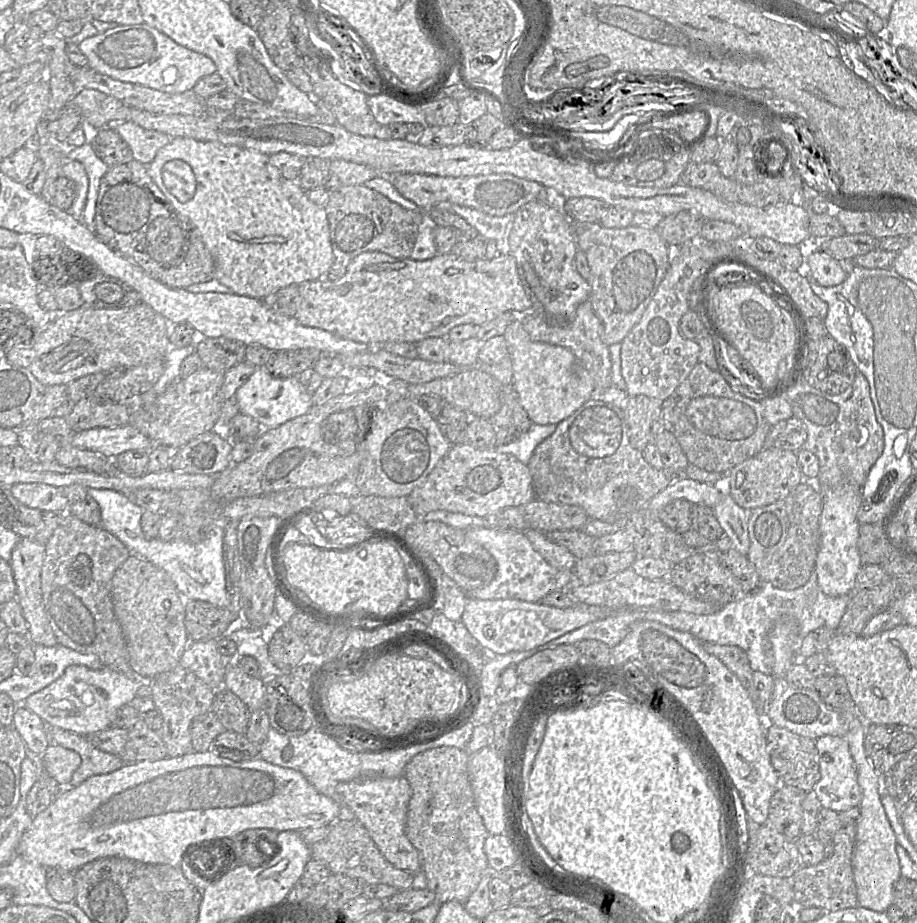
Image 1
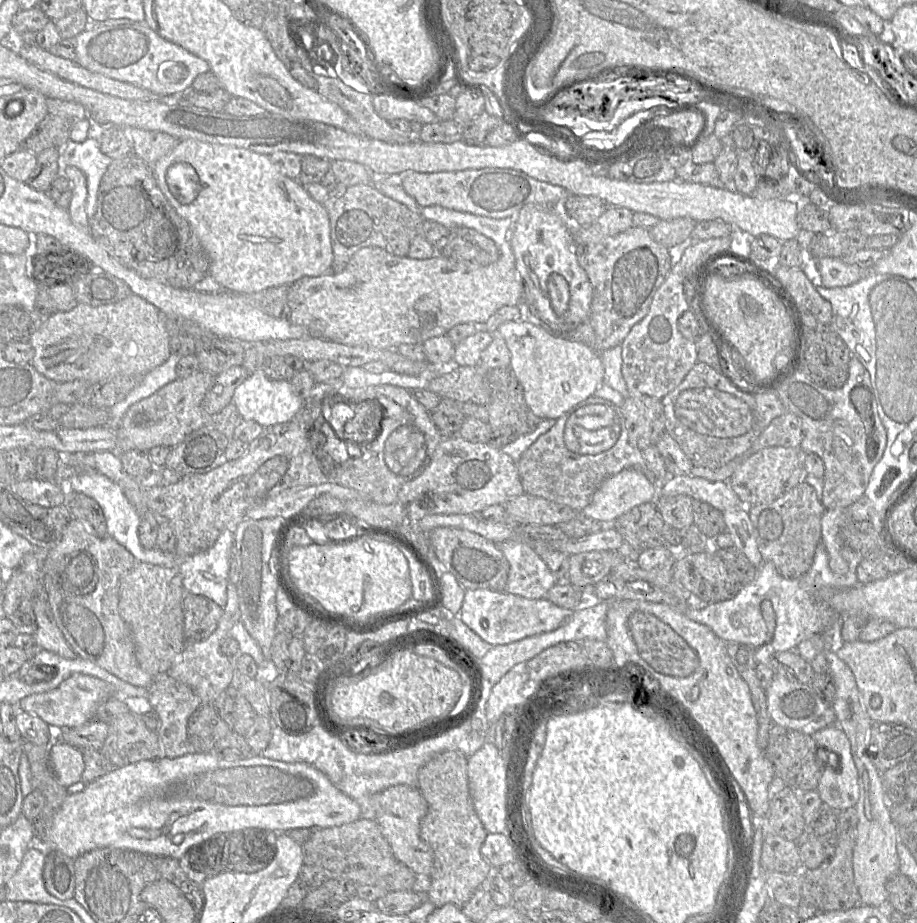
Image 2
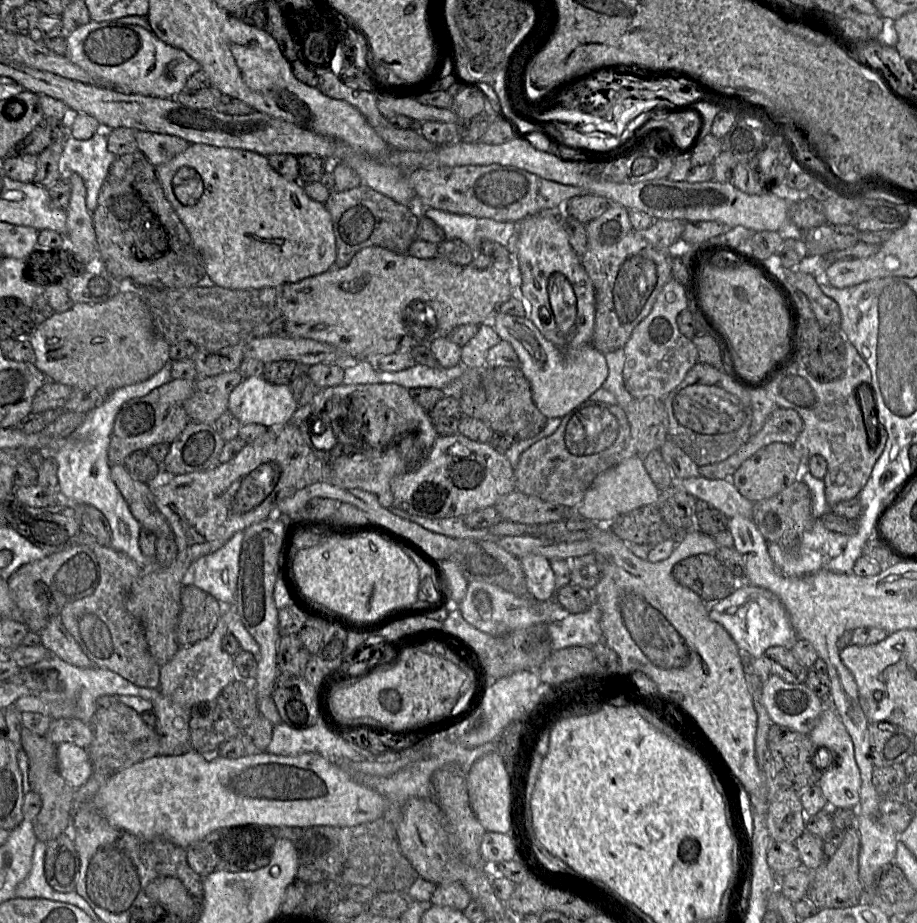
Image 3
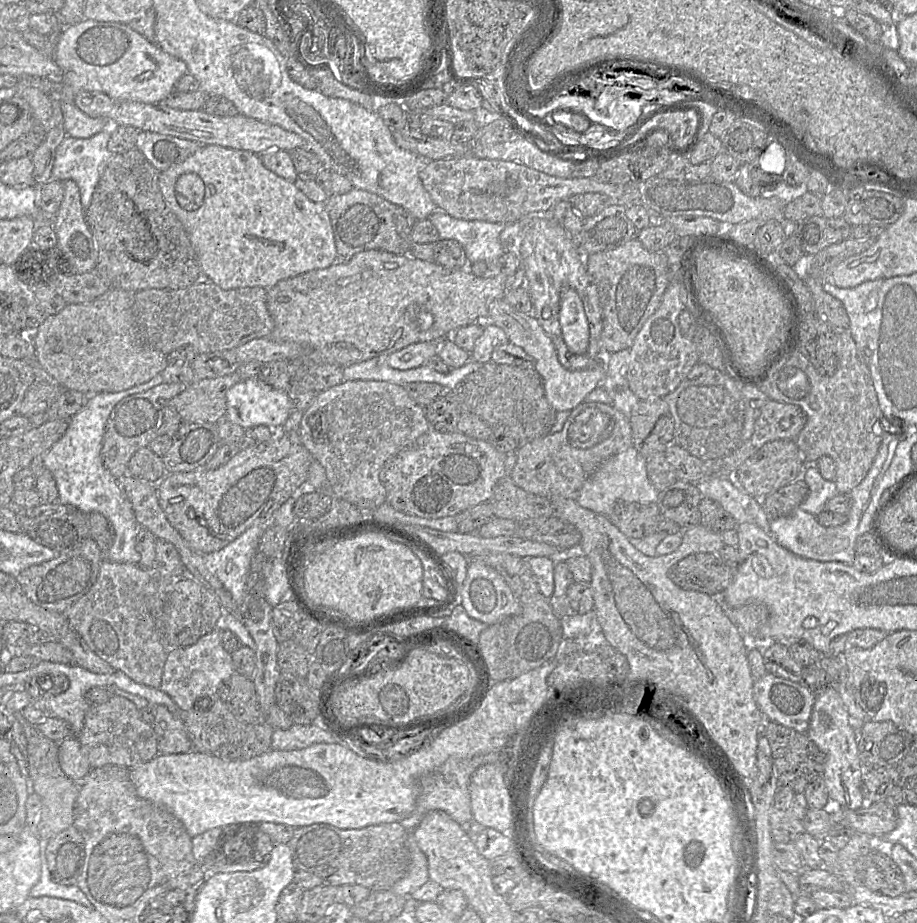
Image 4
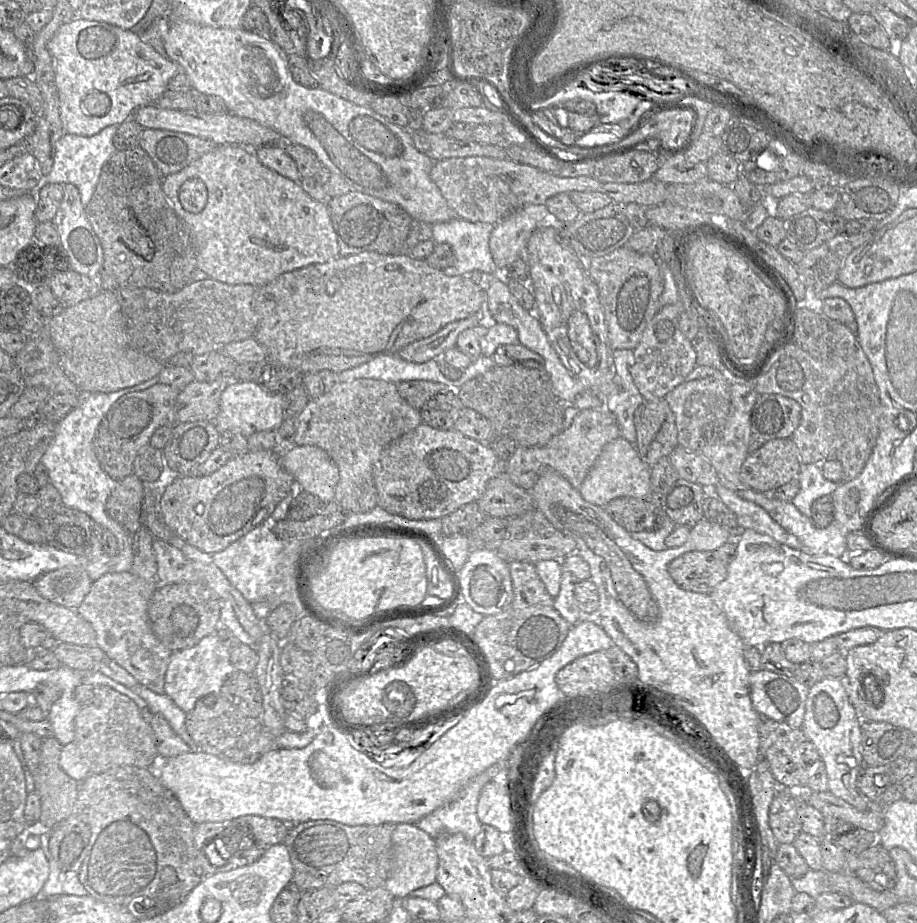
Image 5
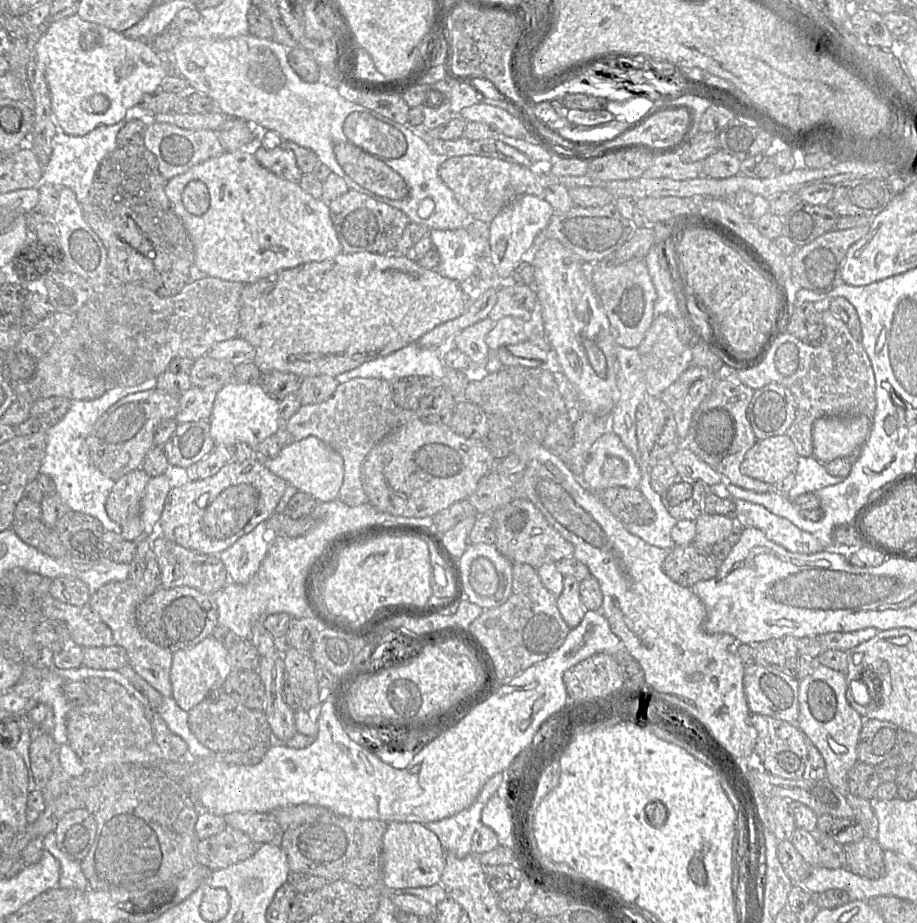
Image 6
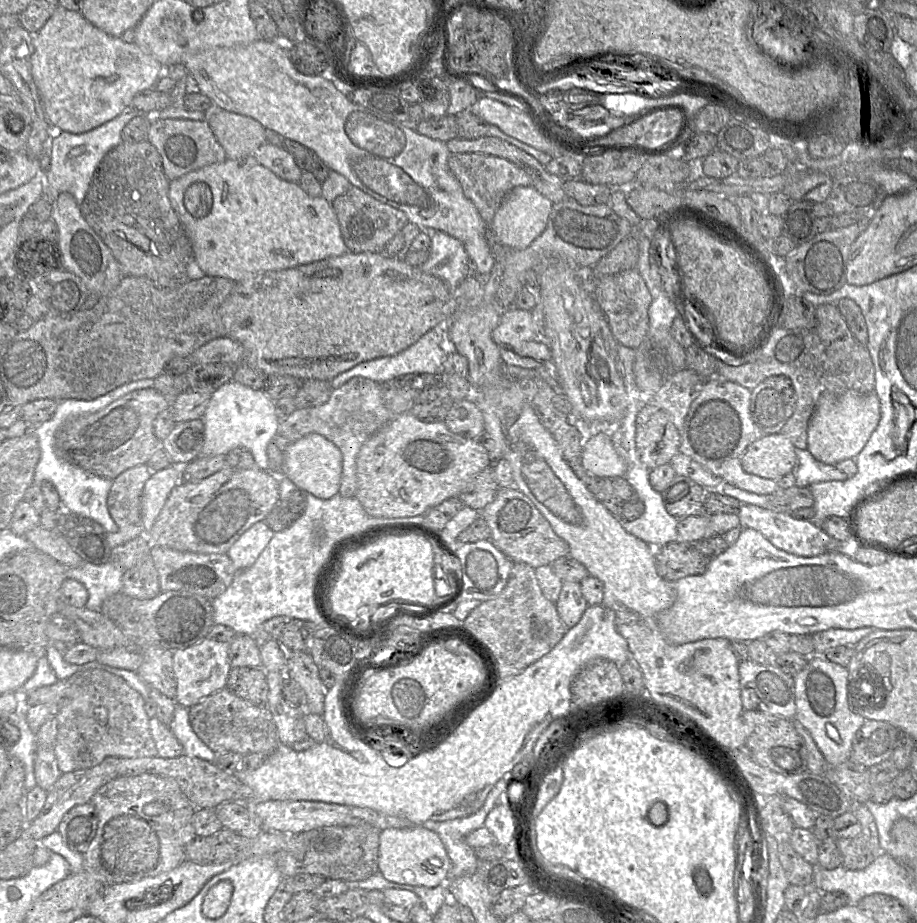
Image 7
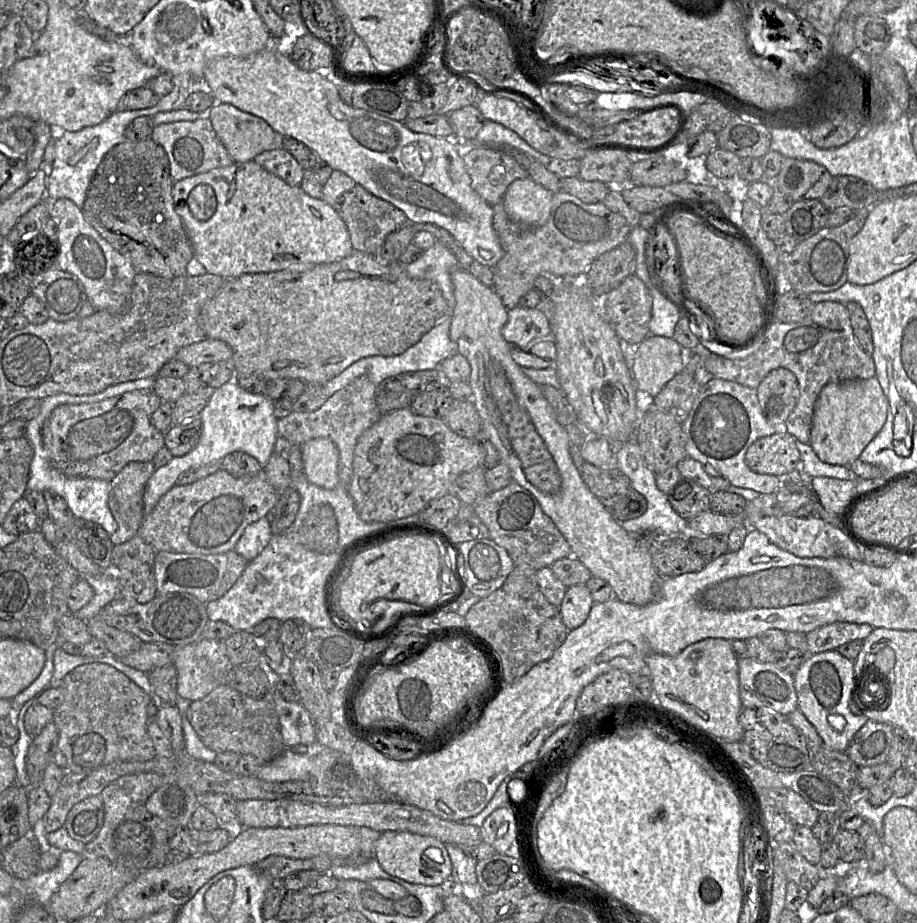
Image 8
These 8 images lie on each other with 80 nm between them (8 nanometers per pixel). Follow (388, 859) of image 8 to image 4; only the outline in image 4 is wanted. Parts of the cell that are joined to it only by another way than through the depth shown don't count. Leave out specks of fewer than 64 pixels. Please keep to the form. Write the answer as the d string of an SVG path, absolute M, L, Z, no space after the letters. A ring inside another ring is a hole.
M408 833L409 869L406 875L397 881L391 891L400 896L408 896L423 886L429 879L426 855L418 847L416 841Z

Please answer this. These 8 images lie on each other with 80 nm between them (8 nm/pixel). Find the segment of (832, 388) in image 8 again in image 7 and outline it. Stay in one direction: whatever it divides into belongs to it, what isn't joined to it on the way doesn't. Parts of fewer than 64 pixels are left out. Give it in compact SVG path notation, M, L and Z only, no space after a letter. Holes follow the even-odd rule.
M848 391L833 402L819 402L808 423L807 449L825 464L855 458L867 443L880 420L880 401L876 392Z

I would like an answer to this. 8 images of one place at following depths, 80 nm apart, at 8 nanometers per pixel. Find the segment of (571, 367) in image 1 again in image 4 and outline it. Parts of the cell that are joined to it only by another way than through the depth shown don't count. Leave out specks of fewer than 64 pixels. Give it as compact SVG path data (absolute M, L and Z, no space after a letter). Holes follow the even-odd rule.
M503 297L495 299L489 306L487 321L501 328L507 335L509 342L521 347L535 361L535 370L543 379L545 396L550 406L556 411L571 411L585 397L598 387L607 373L607 355L600 352L600 359L583 370L570 371L564 368L558 360L558 355L552 340L544 332L537 319L516 311Z

